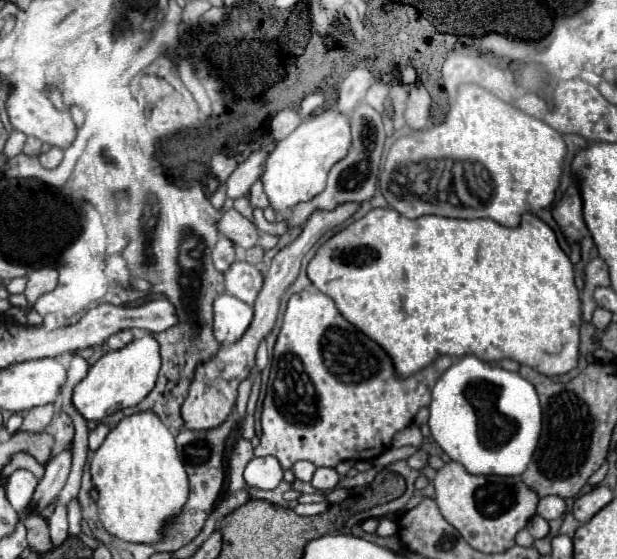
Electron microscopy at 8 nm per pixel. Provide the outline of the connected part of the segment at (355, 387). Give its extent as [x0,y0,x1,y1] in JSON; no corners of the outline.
[255,289,453,469]

